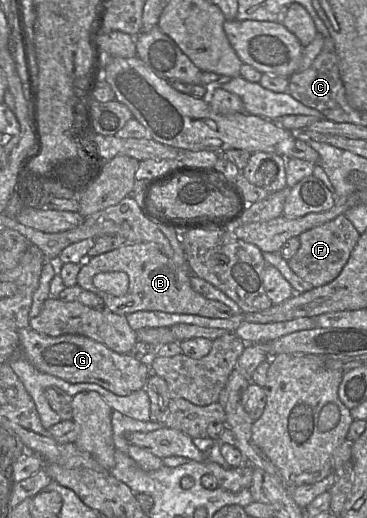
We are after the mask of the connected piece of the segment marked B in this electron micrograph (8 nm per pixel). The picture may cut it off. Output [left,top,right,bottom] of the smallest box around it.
[77,242,235,319]

